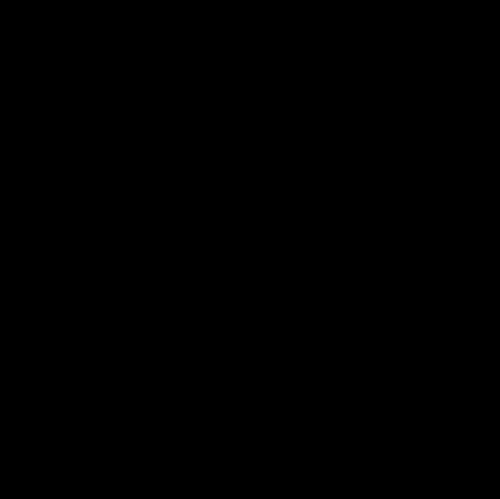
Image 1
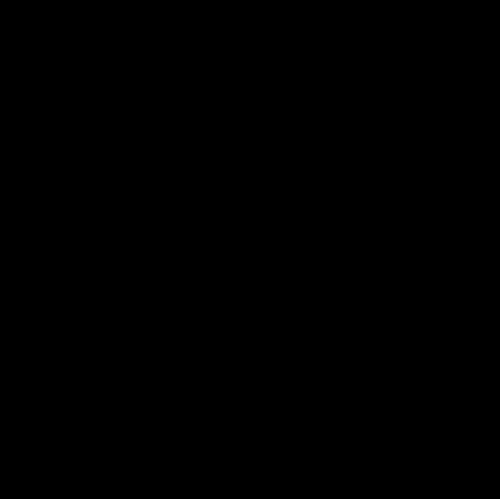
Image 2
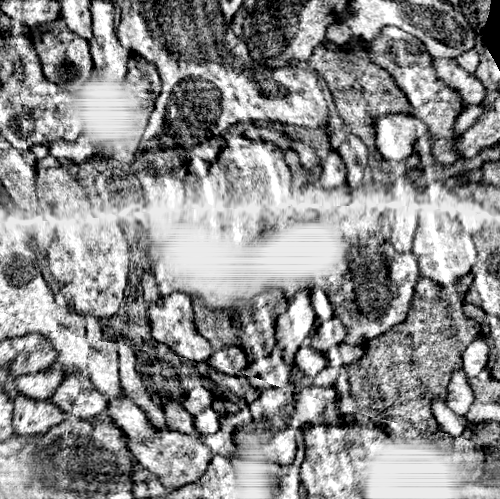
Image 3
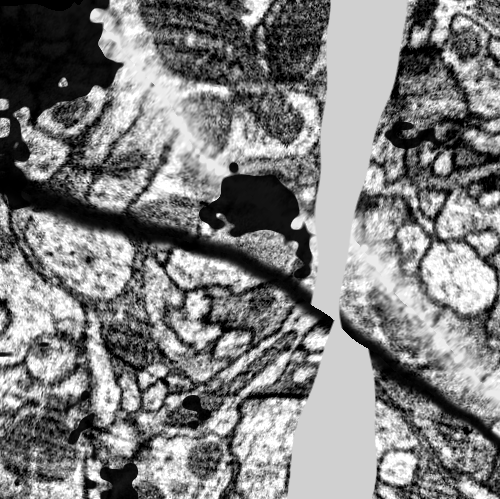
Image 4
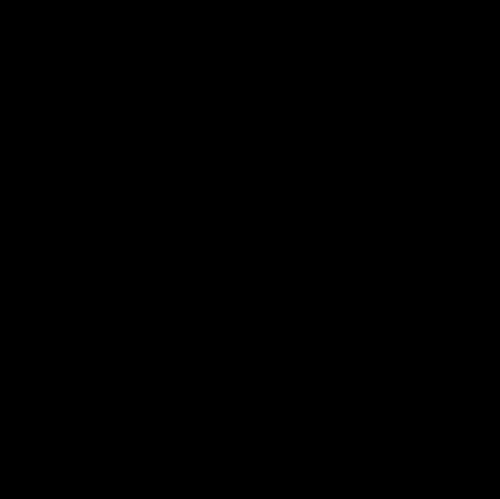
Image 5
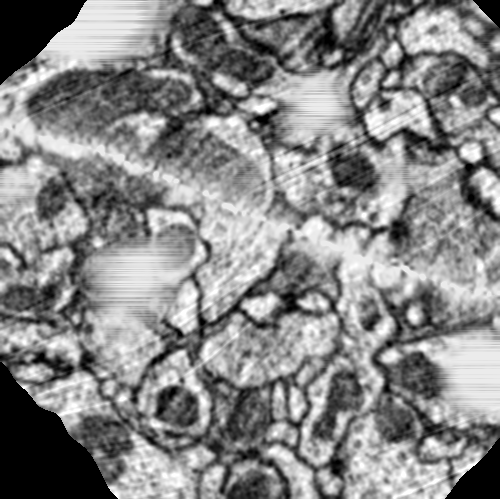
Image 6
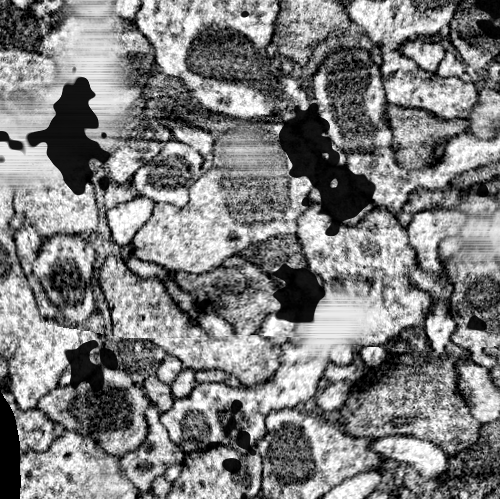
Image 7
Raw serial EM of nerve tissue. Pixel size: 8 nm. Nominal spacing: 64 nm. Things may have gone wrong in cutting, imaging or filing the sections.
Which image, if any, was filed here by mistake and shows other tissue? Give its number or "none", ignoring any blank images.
none

